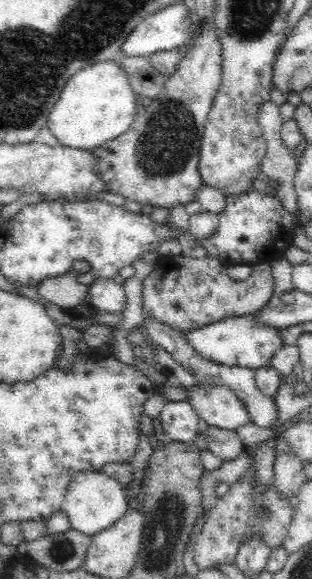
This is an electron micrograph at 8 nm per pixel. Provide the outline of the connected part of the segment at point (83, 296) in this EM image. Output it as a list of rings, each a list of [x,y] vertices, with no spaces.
[[[64,276],[64,278],[53,278],[48,277],[44,278],[43,282],[40,282],[38,288],[38,293],[46,299],[46,301],[50,301],[58,305],[64,309],[71,309],[73,307],[79,307],[85,304],[88,304],[89,299],[89,286],[86,284],[81,284],[80,282],[76,282],[76,278],[72,278],[72,276]]]

